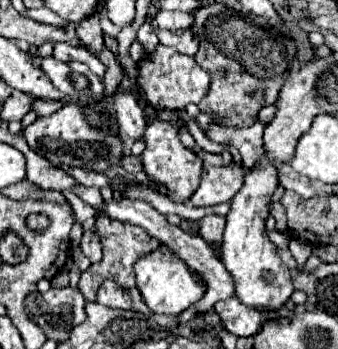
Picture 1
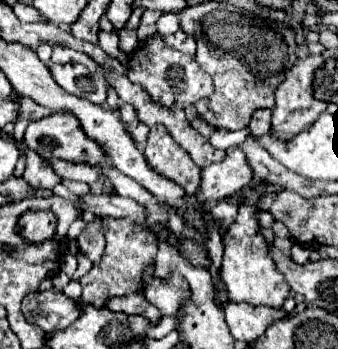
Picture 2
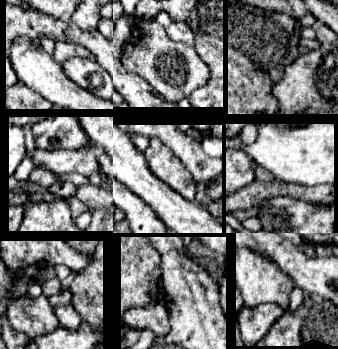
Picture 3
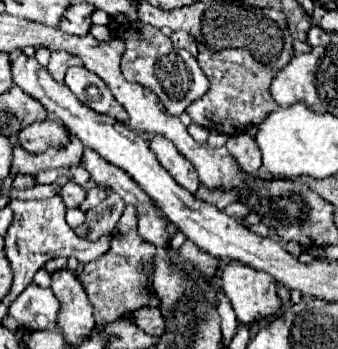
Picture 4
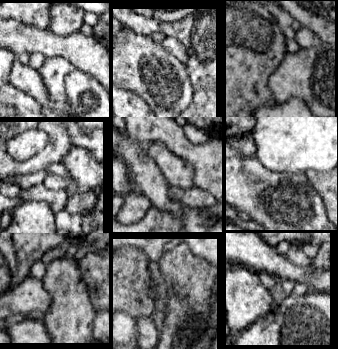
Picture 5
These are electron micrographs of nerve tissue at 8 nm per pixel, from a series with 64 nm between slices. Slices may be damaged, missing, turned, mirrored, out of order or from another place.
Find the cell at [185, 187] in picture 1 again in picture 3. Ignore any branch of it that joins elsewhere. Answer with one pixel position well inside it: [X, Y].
[164, 165]

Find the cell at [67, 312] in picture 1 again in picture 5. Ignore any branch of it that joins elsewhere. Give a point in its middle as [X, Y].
[29, 298]

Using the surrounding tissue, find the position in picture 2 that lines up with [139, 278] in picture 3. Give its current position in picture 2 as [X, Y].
[131, 274]

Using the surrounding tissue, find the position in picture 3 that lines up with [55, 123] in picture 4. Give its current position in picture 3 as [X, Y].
[64, 121]

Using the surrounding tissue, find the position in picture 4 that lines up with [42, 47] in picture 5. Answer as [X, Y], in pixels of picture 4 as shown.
[46, 45]

